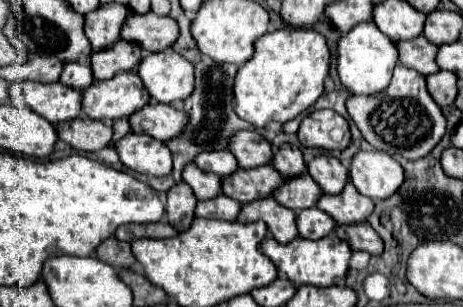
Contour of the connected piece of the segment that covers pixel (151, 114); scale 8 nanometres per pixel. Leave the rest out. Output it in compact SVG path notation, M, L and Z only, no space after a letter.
M147 103L147 107L129 117L129 125L133 133L147 133L165 143L183 131L187 113L171 103Z

